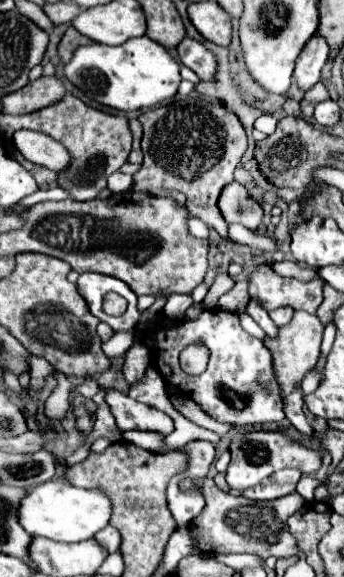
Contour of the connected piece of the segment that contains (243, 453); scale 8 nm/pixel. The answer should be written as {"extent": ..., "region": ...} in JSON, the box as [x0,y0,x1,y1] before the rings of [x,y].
{"extent":[226,430,322,490],"region":[[[270,430],[238,432],[230,442],[230,454],[232,454],[232,462],[226,470],[226,480],[230,488],[238,488],[238,490],[252,488],[282,468],[296,468],[302,474],[312,474],[322,466],[320,452],[300,444],[298,440],[286,436],[284,432],[270,432]]]}

